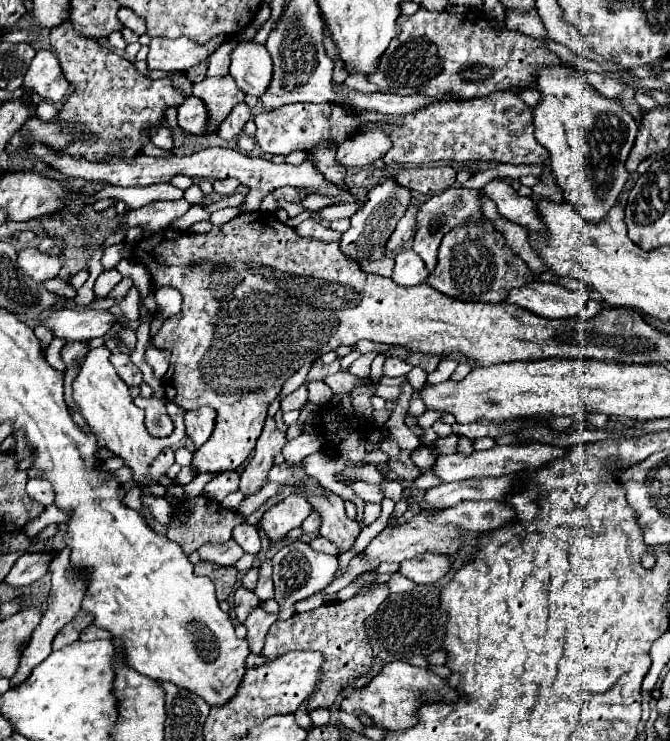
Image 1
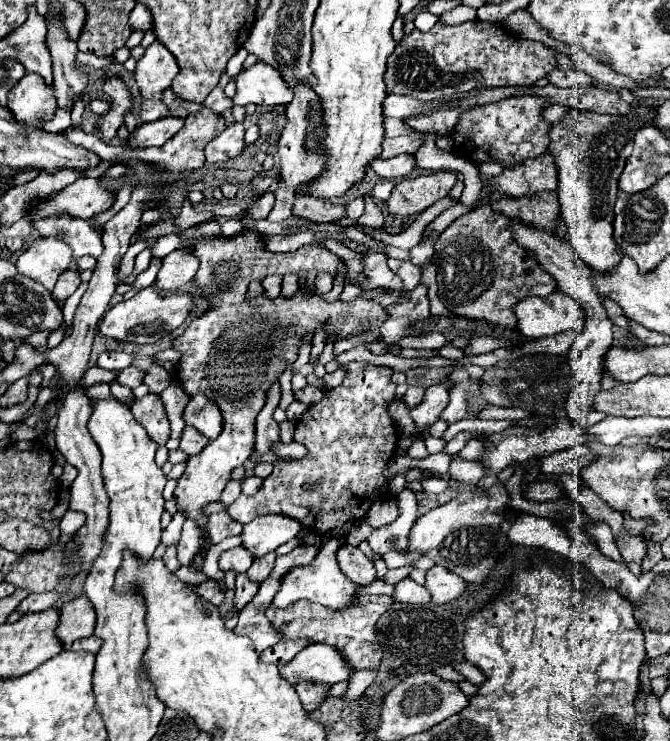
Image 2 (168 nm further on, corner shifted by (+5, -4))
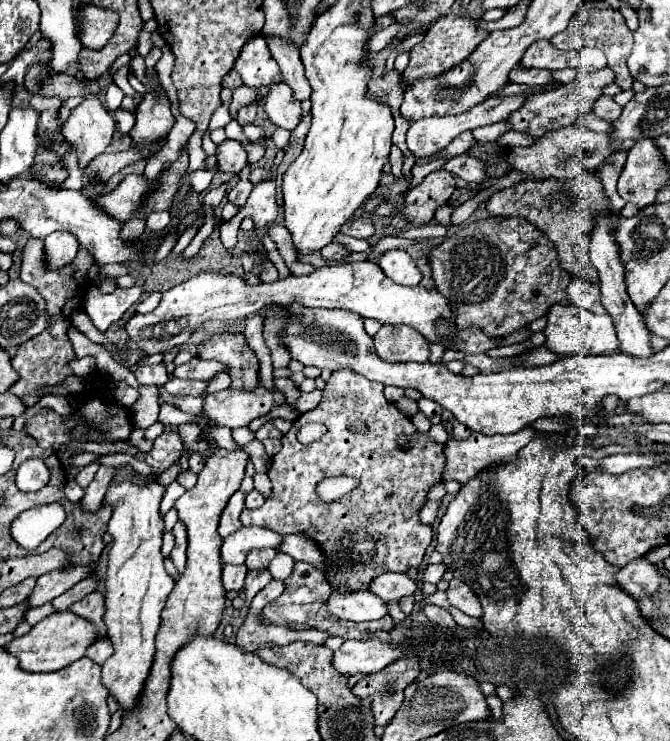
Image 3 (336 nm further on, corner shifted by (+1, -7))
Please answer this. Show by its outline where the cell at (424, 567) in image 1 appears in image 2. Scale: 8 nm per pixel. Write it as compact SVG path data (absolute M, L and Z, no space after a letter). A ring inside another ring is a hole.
M436 565L426 575L426 589L432 595L432 601L438 605L448 605L456 601L466 591L466 581L442 565Z

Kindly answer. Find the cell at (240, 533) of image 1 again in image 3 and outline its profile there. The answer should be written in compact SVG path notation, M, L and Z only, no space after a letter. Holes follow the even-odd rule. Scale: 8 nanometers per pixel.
M224 564L222 570L222 584L226 590L240 590L244 586L244 578L246 578L248 568L242 564Z

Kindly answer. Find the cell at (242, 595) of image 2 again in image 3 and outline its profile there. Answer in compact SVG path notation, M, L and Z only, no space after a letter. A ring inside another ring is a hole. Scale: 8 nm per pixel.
M268 570L266 572L248 572L246 584L244 584L244 596L246 596L246 600L250 602L270 580L272 580L272 574Z

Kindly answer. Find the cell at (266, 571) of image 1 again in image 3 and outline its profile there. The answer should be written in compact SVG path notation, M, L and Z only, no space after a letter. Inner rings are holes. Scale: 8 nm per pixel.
M262 548L262 550L252 550L246 558L246 566L250 570L266 570L270 560L276 556L276 550L272 548Z

